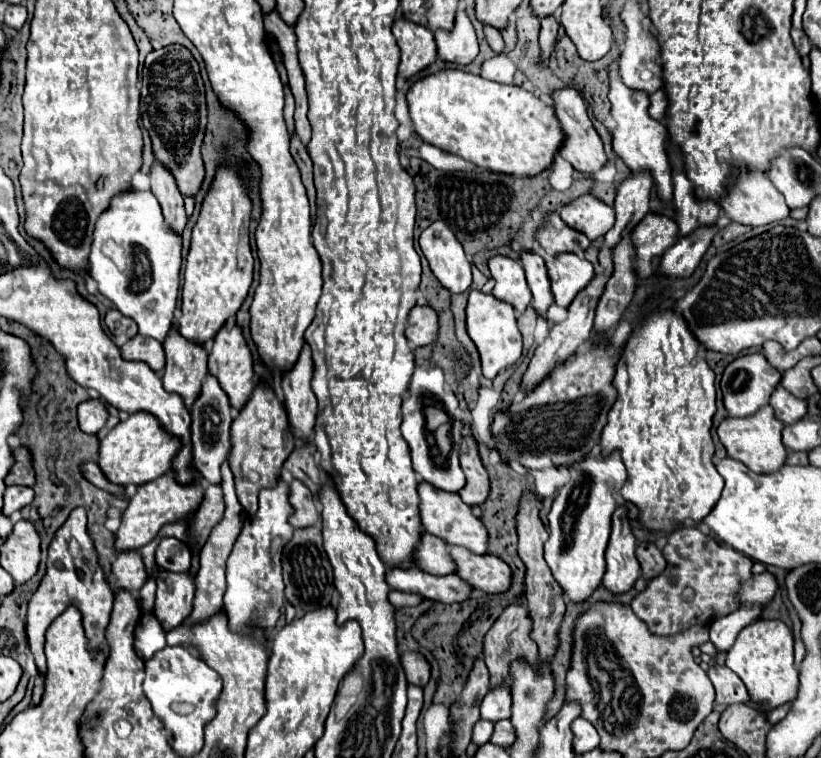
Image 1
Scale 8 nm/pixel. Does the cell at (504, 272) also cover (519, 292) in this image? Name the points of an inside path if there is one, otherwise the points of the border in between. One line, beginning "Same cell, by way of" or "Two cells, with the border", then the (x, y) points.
Same cell, by way of (508, 284)

